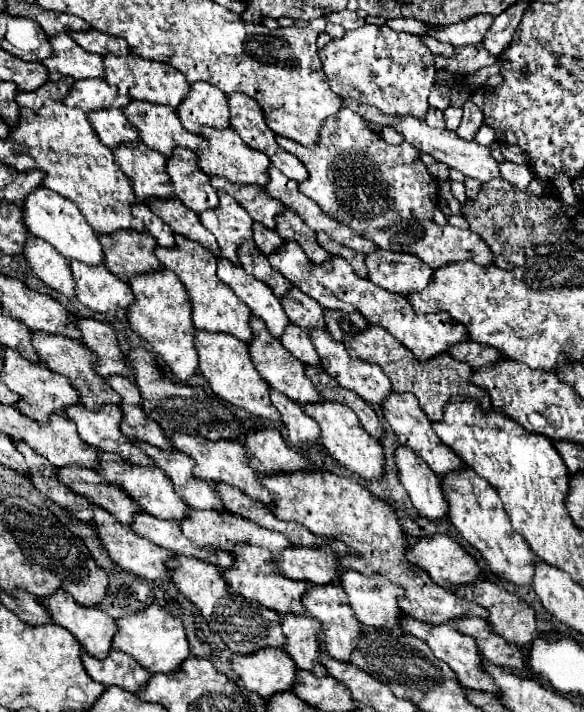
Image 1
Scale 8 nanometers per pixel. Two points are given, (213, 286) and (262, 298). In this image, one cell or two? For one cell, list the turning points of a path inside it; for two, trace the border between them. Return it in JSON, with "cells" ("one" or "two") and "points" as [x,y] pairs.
{"cells":"two","points":[[217,257],[218,278],[232,289],[237,299],[246,304],[250,309],[251,315]]}

